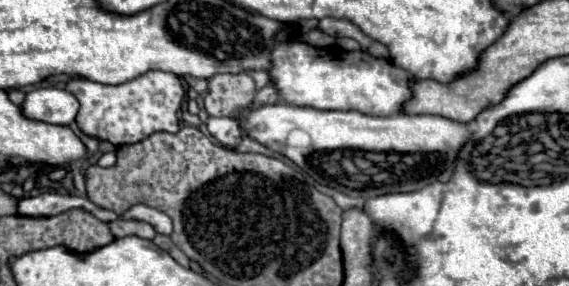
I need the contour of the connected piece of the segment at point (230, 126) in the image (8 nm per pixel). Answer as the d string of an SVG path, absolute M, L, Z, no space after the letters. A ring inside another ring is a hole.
M208 117L208 127L210 133L228 149L234 149L244 133L240 131L238 123L234 119L220 119L220 117Z

